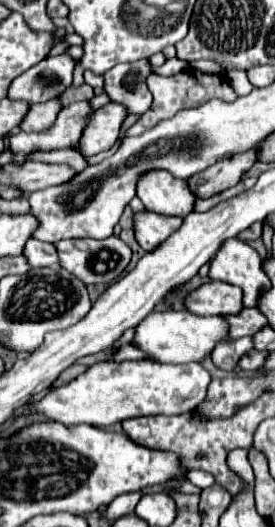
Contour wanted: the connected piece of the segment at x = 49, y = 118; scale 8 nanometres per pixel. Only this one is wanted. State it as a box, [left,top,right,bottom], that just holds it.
[21,96,63,132]

